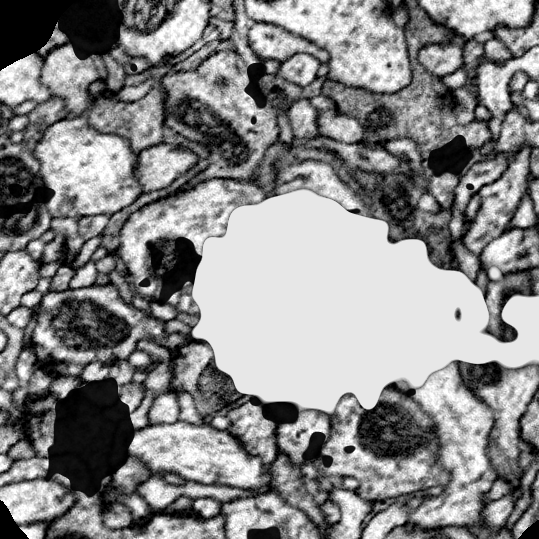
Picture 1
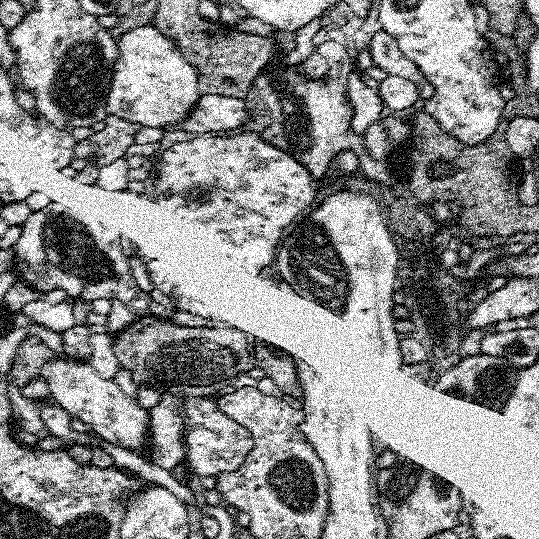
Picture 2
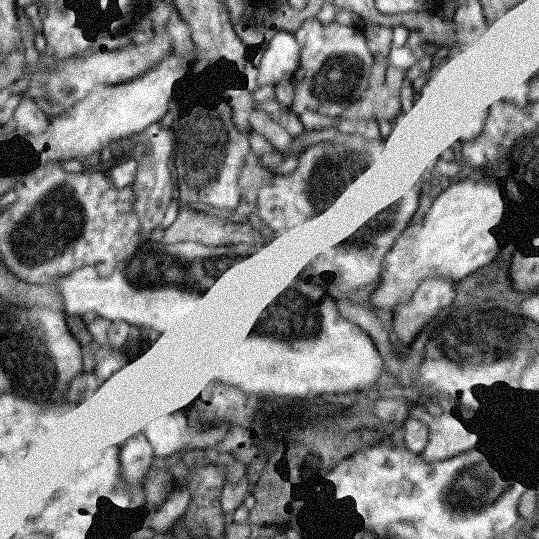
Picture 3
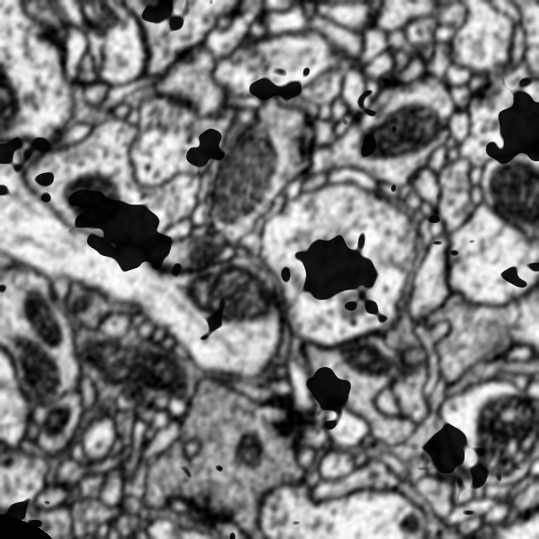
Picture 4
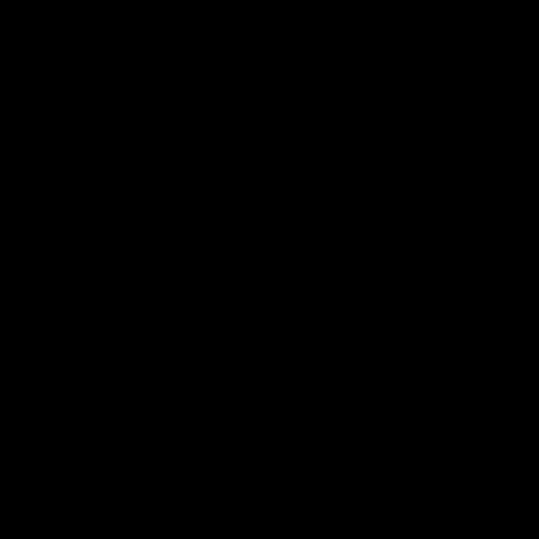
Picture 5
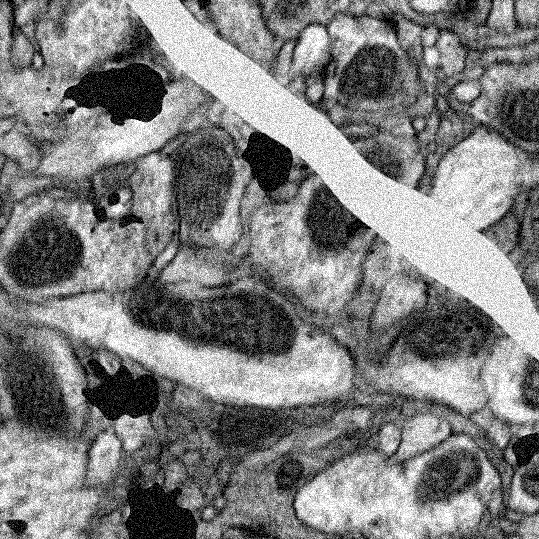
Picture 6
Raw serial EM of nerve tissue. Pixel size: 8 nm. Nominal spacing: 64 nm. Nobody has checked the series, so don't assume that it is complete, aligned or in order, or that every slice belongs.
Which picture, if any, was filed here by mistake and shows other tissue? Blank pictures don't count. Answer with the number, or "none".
none

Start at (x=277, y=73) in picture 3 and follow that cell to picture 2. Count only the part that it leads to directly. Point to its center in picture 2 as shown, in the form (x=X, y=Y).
(x=59, y=318)

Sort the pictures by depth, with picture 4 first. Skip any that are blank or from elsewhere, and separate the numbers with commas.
4, 2, 1, 6, 3

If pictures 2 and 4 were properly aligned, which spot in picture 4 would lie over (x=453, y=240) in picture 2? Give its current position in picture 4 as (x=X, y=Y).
(x=183, y=420)

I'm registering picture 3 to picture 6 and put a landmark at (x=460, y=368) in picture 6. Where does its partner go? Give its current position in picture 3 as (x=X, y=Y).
(x=485, y=373)

